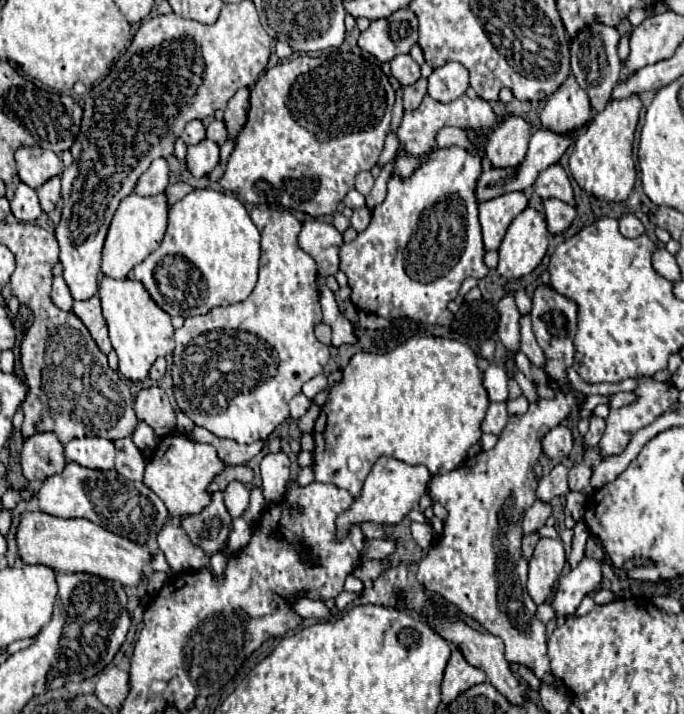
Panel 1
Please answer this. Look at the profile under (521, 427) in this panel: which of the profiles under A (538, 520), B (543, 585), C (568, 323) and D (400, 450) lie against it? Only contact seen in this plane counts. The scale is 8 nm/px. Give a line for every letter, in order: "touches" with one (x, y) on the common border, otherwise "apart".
A: touches (521, 519)
B: touches (527, 589)
C: touches (557, 380)
D: touches (453, 469)

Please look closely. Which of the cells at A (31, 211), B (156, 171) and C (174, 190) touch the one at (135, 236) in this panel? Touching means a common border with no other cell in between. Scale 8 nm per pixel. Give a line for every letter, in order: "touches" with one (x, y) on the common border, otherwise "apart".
A: apart
B: touches (147, 196)
C: touches (166, 199)

